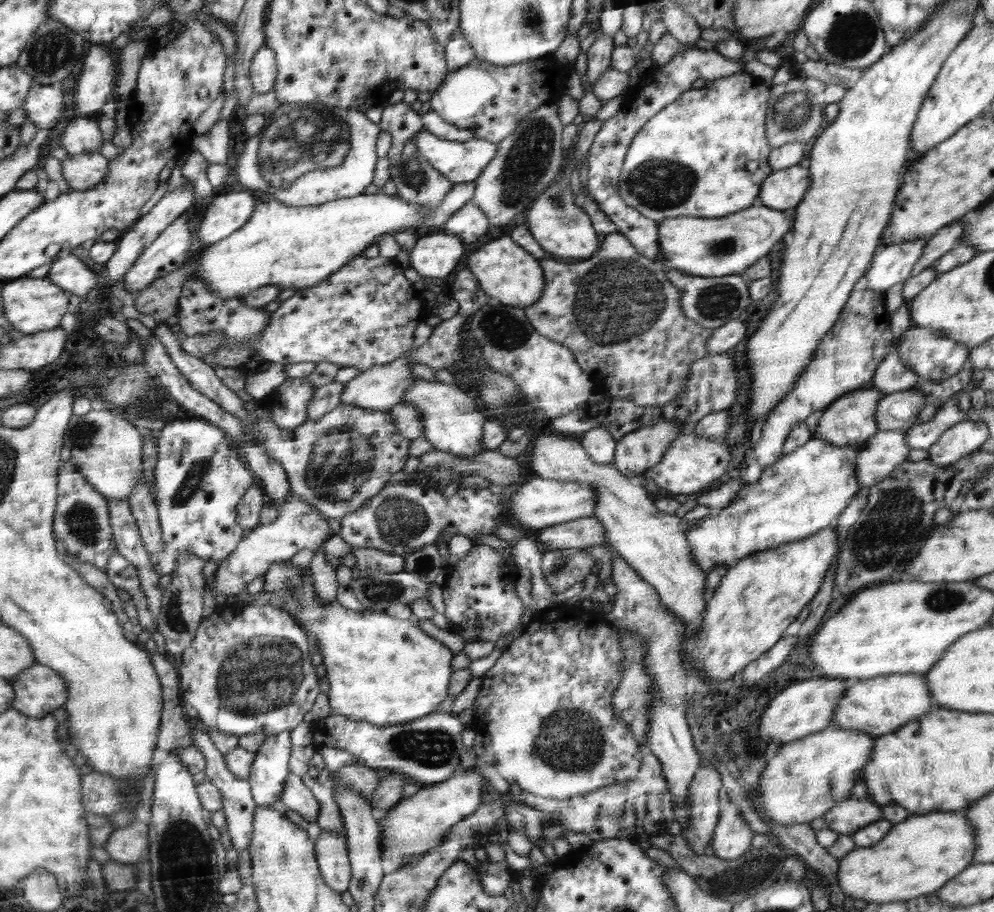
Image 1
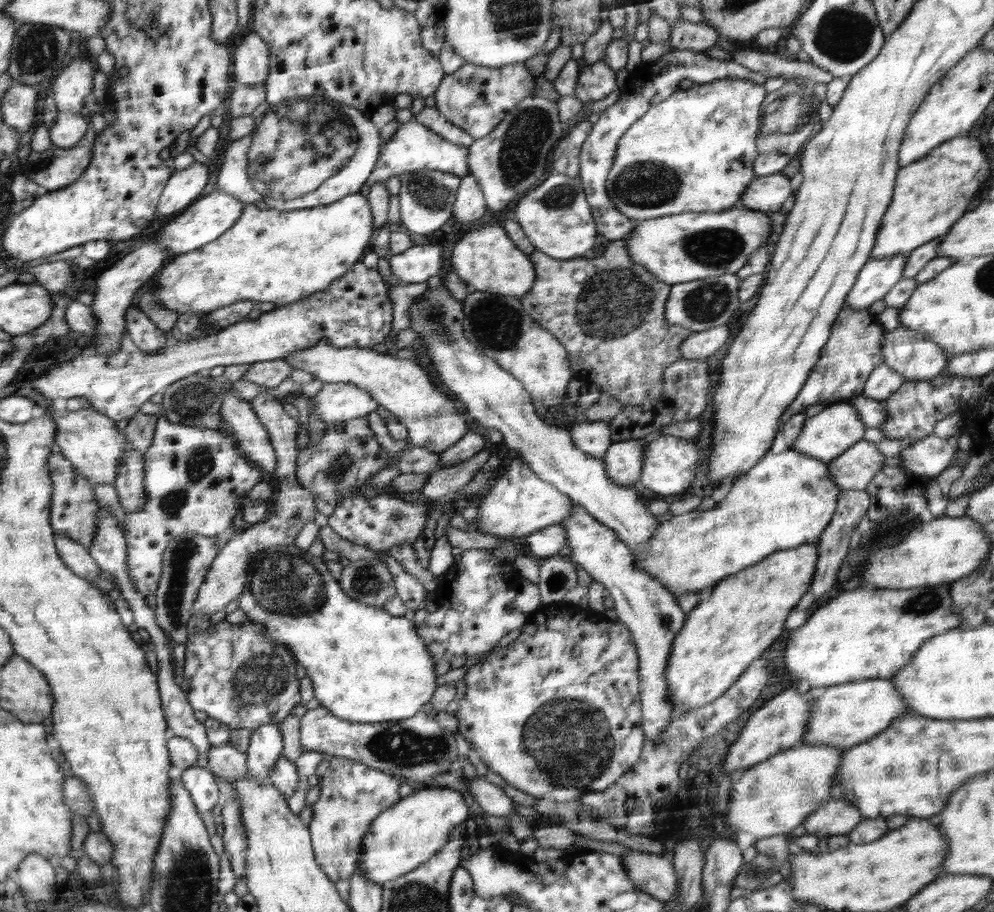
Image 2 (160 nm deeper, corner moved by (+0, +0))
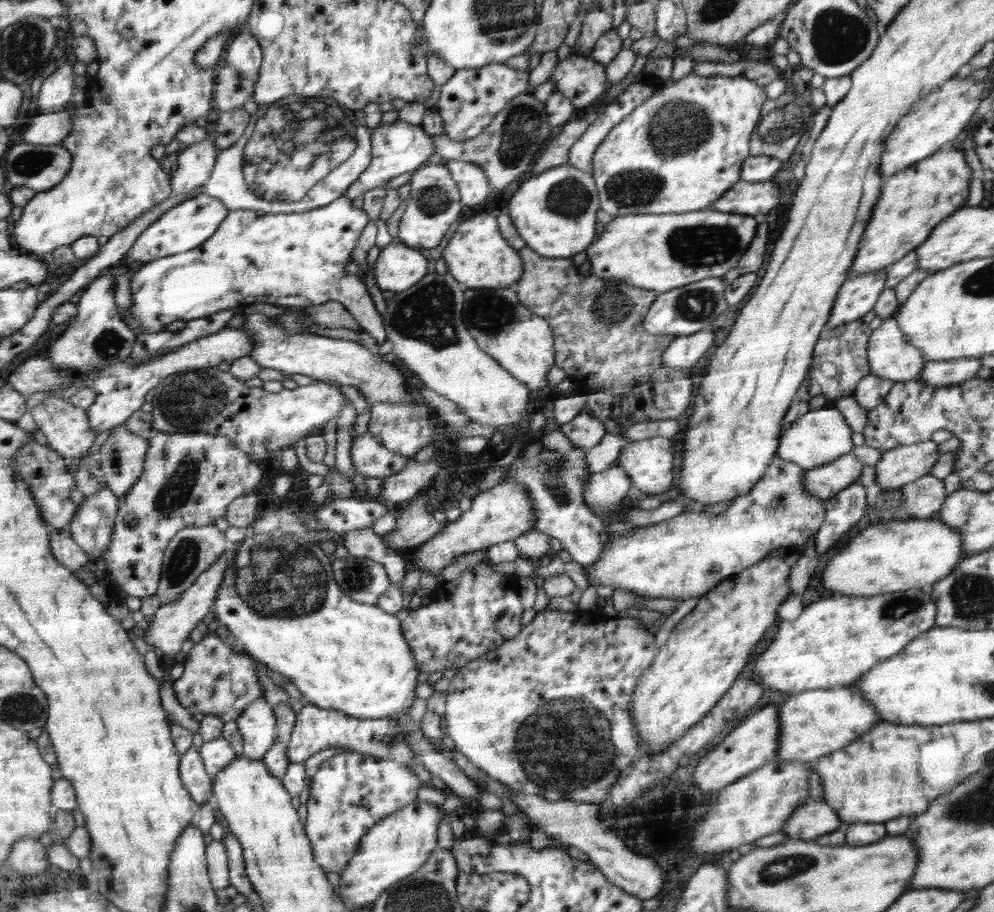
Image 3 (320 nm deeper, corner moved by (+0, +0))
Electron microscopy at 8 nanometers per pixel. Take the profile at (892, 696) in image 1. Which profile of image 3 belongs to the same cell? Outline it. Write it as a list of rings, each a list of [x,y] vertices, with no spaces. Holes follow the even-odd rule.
[[[836,685],[790,694],[790,698],[779,706],[779,753],[776,759],[786,763],[815,763],[861,737],[880,722],[879,718],[874,705],[863,697],[857,686]]]

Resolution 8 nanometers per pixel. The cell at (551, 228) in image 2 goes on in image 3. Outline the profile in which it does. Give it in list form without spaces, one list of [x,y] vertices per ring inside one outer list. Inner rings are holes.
[[[566,162],[522,182],[508,204],[508,213],[518,234],[526,240],[530,248],[542,252],[546,258],[572,258],[578,252],[584,252],[596,238],[596,212],[598,206],[602,206],[602,202],[598,202],[598,193],[592,174]]]

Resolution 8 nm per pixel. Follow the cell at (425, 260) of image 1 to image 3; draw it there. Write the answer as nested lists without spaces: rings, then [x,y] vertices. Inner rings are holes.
[[[391,242],[381,251],[373,265],[374,280],[381,290],[400,292],[423,281],[428,272],[428,255],[408,248],[401,242]]]

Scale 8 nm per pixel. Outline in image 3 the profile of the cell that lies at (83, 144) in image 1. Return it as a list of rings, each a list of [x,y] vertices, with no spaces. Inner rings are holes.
[[[56,111],[50,113],[36,114],[28,124],[28,130],[22,132],[22,143],[34,145],[56,145],[61,144],[62,140],[66,140],[66,136],[70,134],[72,126],[72,117],[69,111]]]

